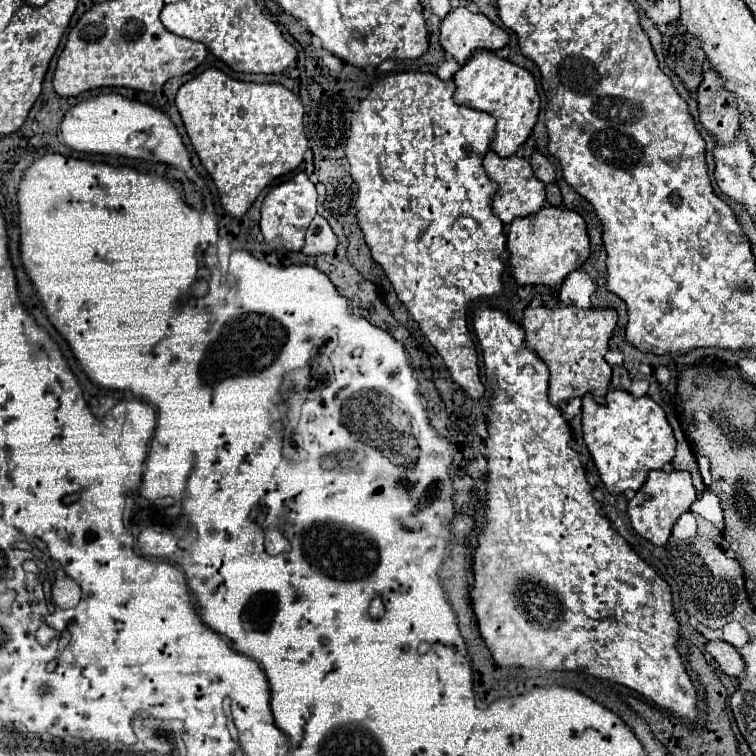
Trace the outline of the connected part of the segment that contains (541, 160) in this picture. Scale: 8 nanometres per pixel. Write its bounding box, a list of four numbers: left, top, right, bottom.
[531,152,555,184]

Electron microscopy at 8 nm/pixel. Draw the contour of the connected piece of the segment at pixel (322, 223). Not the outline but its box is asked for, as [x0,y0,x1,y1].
[301,216,337,256]

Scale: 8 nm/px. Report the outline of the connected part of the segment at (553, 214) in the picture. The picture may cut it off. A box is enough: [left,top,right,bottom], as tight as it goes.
[507,206,589,288]

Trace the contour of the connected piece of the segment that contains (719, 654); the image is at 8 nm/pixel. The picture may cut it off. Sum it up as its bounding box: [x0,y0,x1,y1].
[707,642,745,678]

